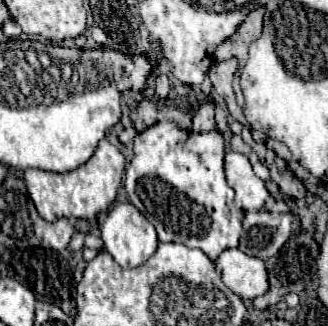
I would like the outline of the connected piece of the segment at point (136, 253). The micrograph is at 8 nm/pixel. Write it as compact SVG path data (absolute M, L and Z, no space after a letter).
M130 202L124 204L116 204L104 224L102 224L102 240L104 240L104 248L106 252L110 252L110 256L122 266L122 268L136 268L142 266L158 248L158 238L156 238L156 230L154 226L146 220L146 216Z

